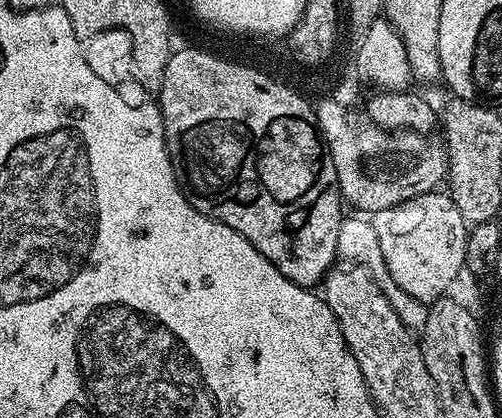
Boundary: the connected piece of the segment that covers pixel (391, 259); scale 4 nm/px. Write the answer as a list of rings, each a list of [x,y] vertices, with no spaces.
[[[435,192],[432,194],[421,194],[412,200],[404,200],[392,208],[384,208],[379,214],[373,215],[372,221],[376,228],[376,237],[380,239],[380,256],[384,256],[384,264],[410,296],[416,296],[416,300],[431,304],[443,297],[446,290],[458,278],[458,273],[463,273],[466,264],[466,235],[468,224],[456,208],[456,204],[446,192]]]

